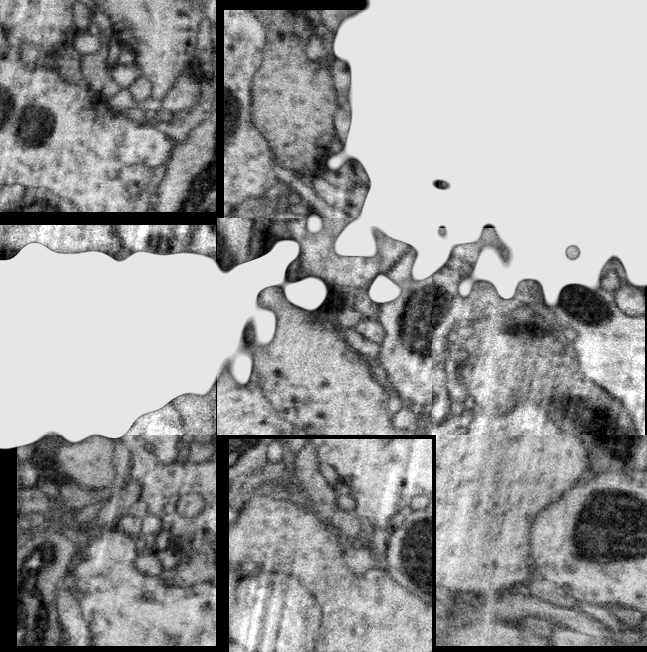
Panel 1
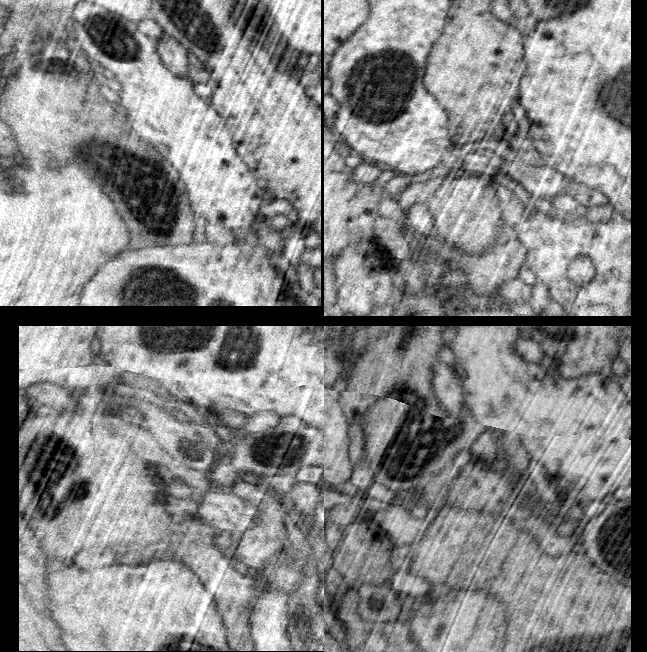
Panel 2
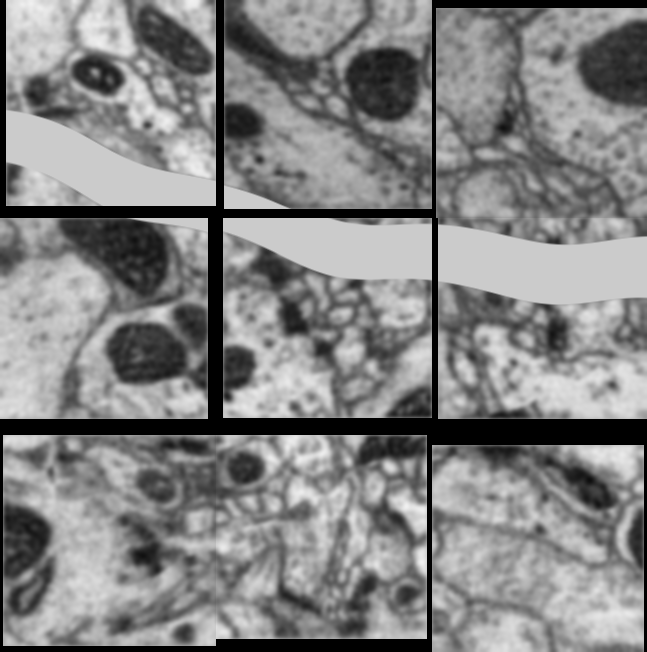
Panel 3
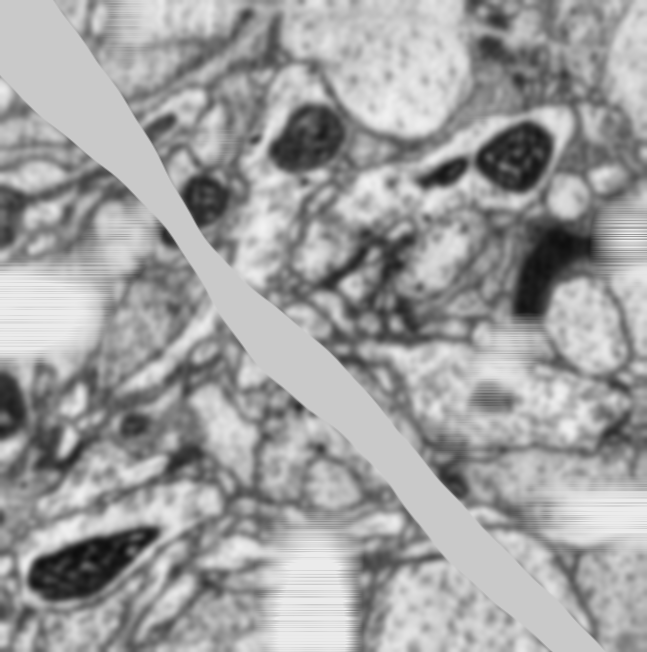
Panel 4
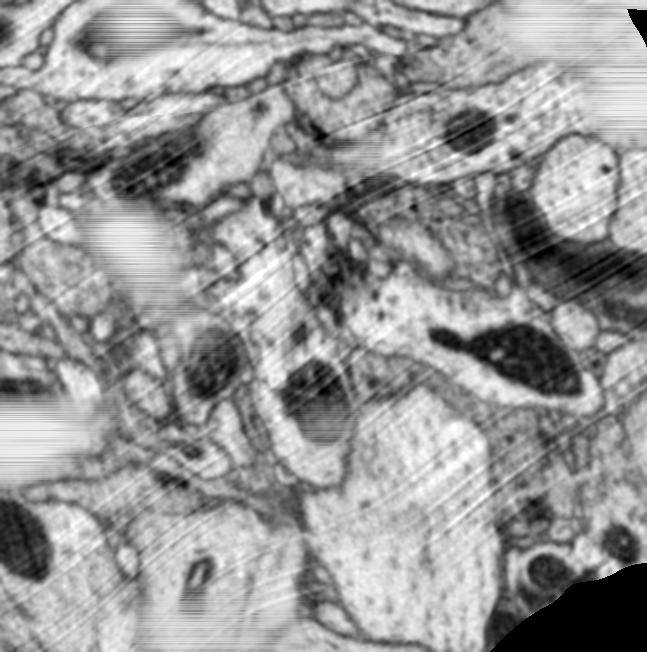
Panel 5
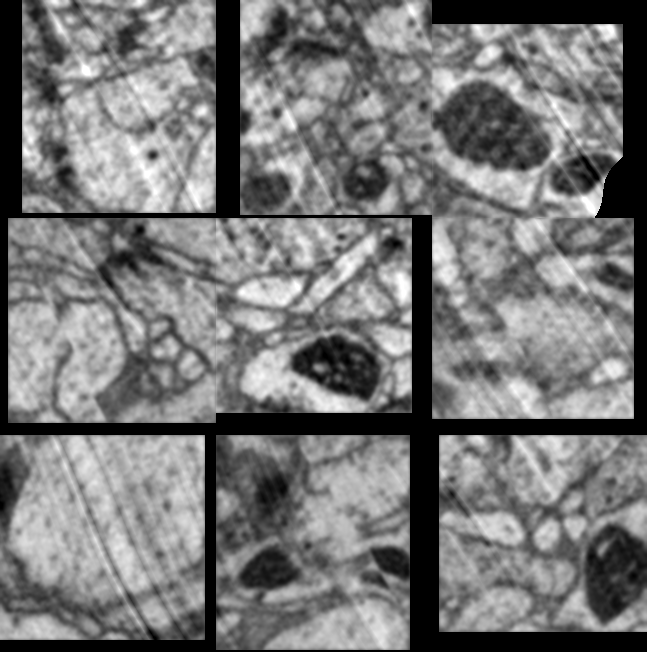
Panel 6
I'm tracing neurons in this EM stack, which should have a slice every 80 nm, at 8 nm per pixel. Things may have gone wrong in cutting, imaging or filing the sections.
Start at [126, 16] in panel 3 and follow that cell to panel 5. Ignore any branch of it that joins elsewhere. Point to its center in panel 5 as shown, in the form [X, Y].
[629, 366]

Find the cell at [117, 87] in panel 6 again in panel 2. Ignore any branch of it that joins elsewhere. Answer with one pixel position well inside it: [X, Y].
[466, 206]

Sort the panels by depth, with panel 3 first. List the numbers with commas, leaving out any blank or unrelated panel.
3, 2, 1, 5, 4, 6

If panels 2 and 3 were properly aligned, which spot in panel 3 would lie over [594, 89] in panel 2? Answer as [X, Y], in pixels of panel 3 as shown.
[587, 63]

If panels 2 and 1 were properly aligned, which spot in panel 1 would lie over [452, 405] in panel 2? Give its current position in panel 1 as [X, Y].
[71, 620]

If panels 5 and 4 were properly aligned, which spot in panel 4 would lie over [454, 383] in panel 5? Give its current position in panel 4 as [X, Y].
[455, 133]

